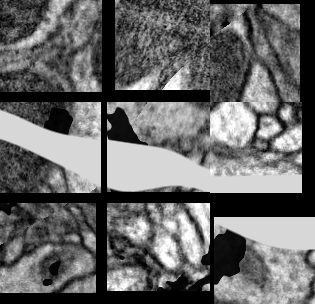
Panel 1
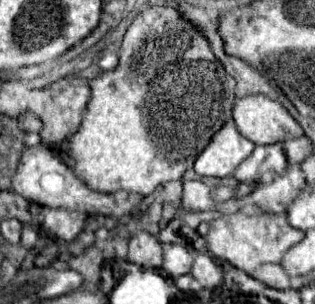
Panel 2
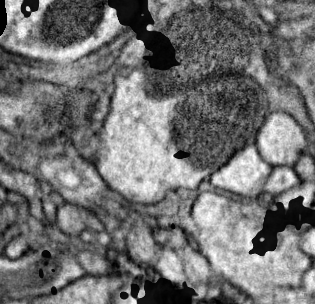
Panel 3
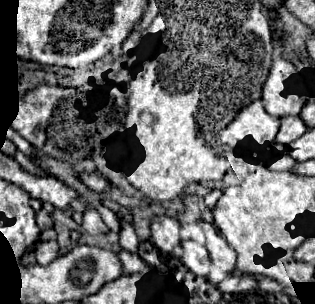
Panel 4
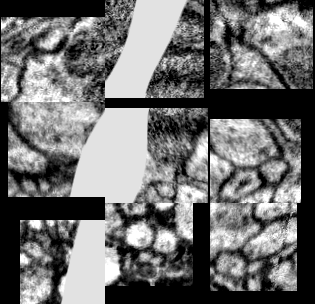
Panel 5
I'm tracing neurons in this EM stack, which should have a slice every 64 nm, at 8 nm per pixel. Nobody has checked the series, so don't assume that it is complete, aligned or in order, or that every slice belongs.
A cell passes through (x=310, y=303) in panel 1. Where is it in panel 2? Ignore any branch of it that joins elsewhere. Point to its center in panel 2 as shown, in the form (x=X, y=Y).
(x=271, y=275)

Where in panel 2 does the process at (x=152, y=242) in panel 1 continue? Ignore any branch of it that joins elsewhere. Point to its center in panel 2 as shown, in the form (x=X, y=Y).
(x=179, y=260)

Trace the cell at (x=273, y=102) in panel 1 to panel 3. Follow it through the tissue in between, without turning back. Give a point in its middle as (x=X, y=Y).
(x=281, y=141)

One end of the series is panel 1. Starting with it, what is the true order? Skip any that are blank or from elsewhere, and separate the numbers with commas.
1, 4, 3, 5, 2

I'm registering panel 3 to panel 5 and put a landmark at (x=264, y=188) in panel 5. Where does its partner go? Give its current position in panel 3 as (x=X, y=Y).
(x=303, y=189)

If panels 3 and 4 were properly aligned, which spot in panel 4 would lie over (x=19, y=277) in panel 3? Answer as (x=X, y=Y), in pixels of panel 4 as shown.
(x=51, y=284)

